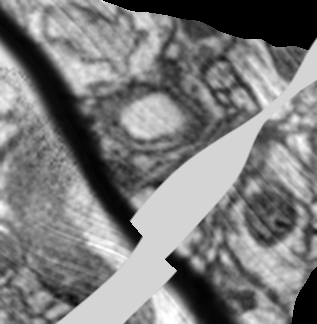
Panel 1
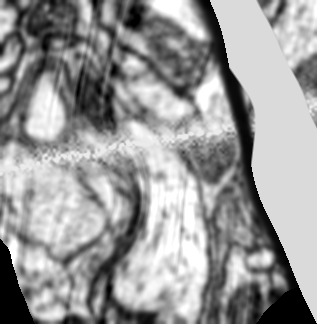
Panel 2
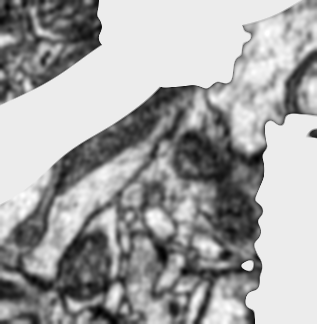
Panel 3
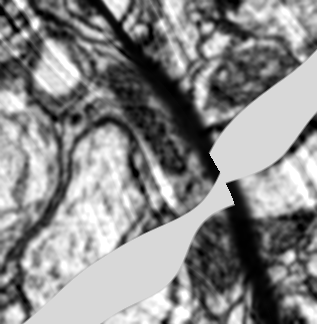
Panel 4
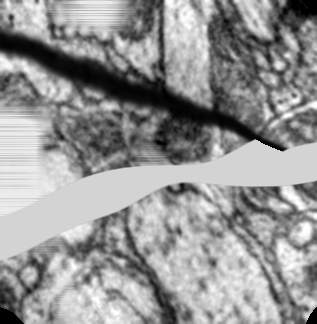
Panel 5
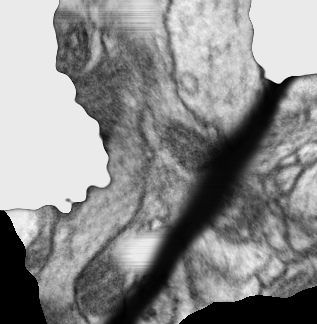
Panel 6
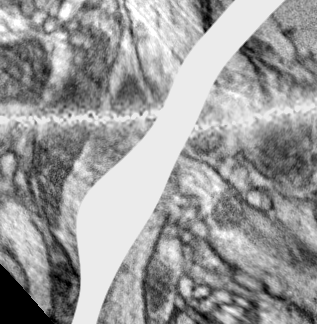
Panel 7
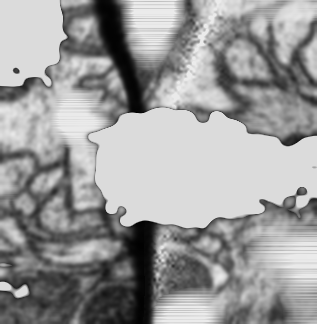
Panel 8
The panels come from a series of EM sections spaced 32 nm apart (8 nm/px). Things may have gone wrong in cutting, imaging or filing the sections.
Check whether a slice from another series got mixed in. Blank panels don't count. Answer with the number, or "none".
8

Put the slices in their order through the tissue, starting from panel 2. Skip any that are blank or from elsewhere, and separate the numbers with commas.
2, 7, 5, 6, 3, 4, 1

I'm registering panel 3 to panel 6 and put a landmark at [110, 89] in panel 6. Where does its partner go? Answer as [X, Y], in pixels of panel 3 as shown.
[150, 111]

